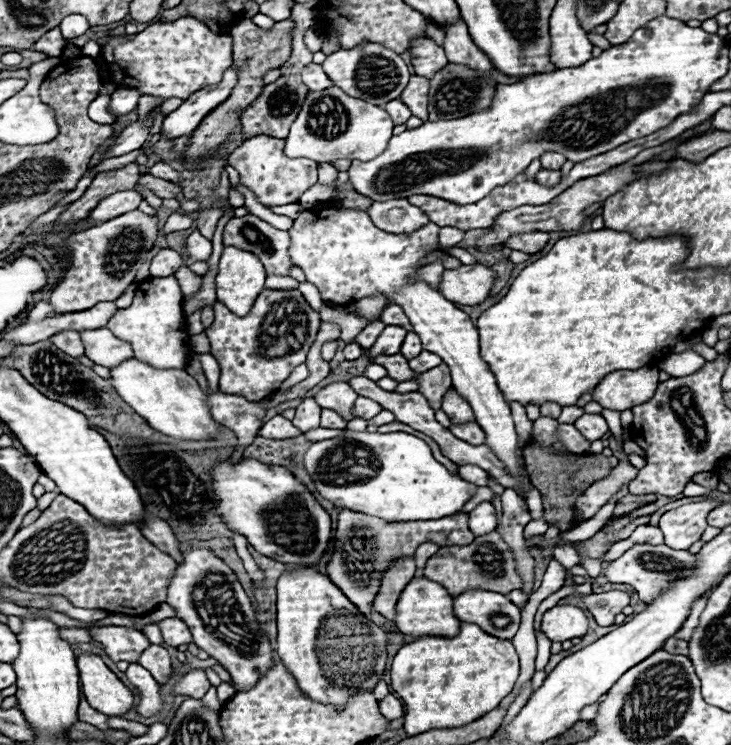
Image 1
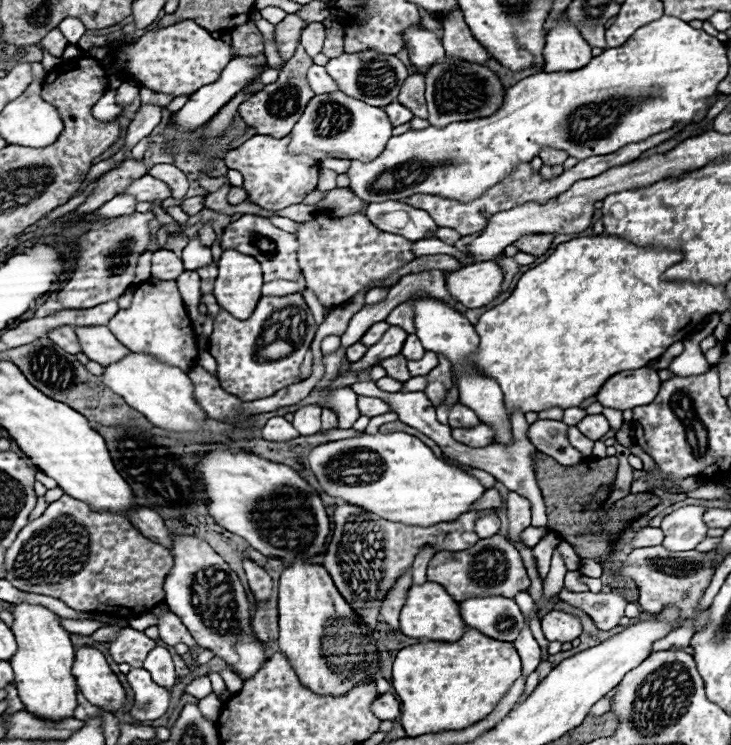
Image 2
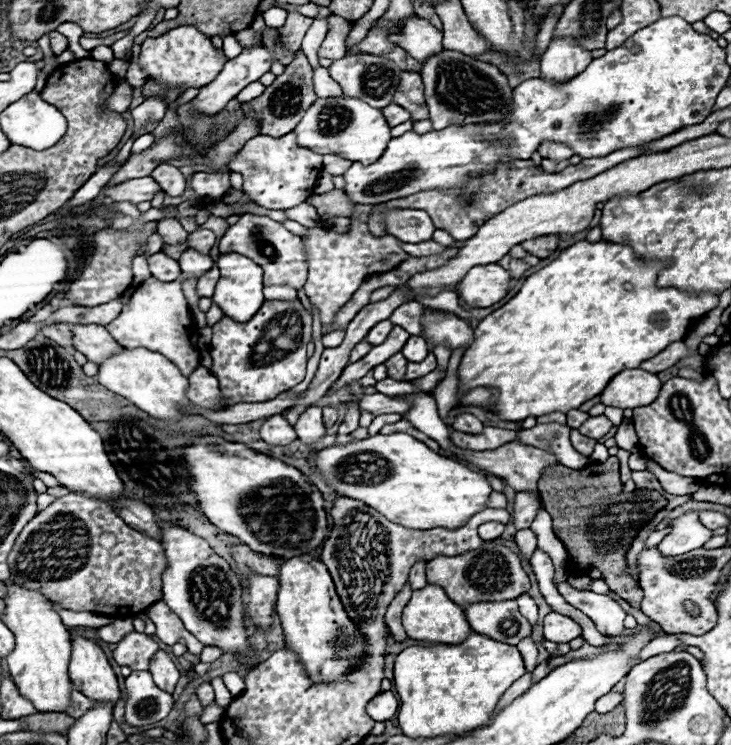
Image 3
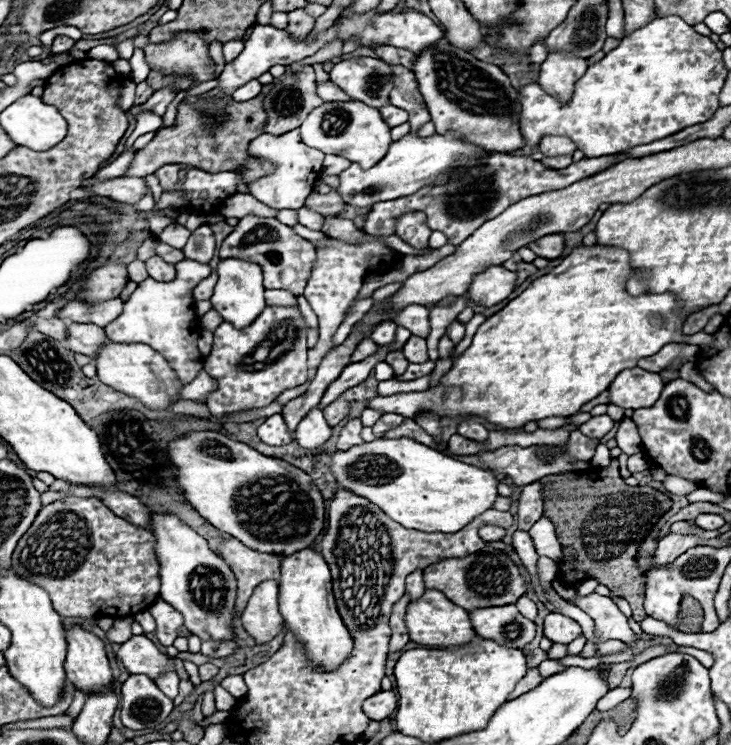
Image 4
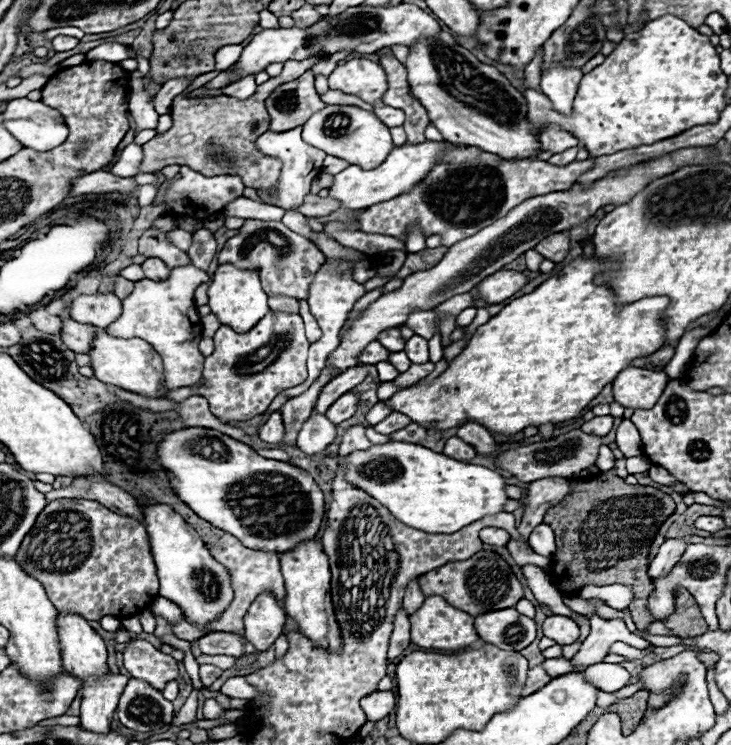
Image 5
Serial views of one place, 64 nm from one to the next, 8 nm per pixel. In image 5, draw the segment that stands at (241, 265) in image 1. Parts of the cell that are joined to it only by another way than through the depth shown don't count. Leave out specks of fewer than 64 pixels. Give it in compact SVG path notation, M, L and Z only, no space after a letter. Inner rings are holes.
M220 264L214 282L208 290L208 306L218 316L222 324L230 324L236 332L246 332L246 328L252 328L266 312L268 312L268 296L260 286L260 276L256 270L242 270L234 264Z

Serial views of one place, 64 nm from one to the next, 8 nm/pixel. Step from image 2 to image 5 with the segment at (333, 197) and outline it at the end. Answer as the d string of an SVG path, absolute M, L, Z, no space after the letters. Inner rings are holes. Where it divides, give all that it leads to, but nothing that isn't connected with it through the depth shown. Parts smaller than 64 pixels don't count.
M308 194L304 198L304 204L300 208L296 208L298 212L302 212L304 216L328 216L334 210L340 208L340 202L334 198L320 198L316 194Z

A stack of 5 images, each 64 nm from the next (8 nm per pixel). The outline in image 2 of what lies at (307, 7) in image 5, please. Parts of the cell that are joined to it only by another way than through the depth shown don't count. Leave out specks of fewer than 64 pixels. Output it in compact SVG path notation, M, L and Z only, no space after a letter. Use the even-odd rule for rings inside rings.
M288 14L286 20L276 24L274 44L276 44L278 54L284 62L290 60L290 56L294 54L294 48L298 46L298 40L300 40L300 34L304 28L306 28L304 20L300 20L296 14Z

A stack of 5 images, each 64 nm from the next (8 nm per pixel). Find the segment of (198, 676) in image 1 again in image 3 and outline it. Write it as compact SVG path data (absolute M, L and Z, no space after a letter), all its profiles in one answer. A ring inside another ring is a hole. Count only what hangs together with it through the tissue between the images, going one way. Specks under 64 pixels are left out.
M208 682L200 684L200 686L194 690L194 694L200 698L202 706L208 706L208 704L214 700L214 690L212 690L212 686L210 686Z

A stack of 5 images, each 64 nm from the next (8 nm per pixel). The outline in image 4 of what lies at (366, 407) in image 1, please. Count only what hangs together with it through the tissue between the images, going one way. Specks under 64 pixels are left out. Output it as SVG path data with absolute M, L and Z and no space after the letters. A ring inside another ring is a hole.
M578 246L574 248L566 258L562 258L562 262L558 266L554 266L548 274L536 278L518 298L510 300L502 310L498 310L496 314L492 314L490 318L486 318L484 324L480 324L478 332L474 334L474 340L470 344L470 348L454 362L452 370L442 376L440 384L434 388L428 388L424 392L406 392L406 394L394 394L394 396L374 396L368 400L368 408L372 410L380 410L380 412L394 412L394 414L402 414L404 418L412 418L422 410L436 410L440 416L482 416L488 422L500 426L500 428L520 428L530 420L542 420L546 416L572 416L576 412L580 412L580 408L590 402L592 398L596 398L598 394L602 394L610 382L626 368L634 368L636 362L640 358L648 358L654 356L662 346L672 344L672 342L682 342L684 334L682 334L682 324L688 318L688 314L684 312L680 300L672 294L672 292L662 292L662 294L652 294L652 292L644 292L640 296L630 296L624 290L624 284L628 278L634 276L634 268L630 266L630 256L628 250L624 248L606 248L606 246Z

